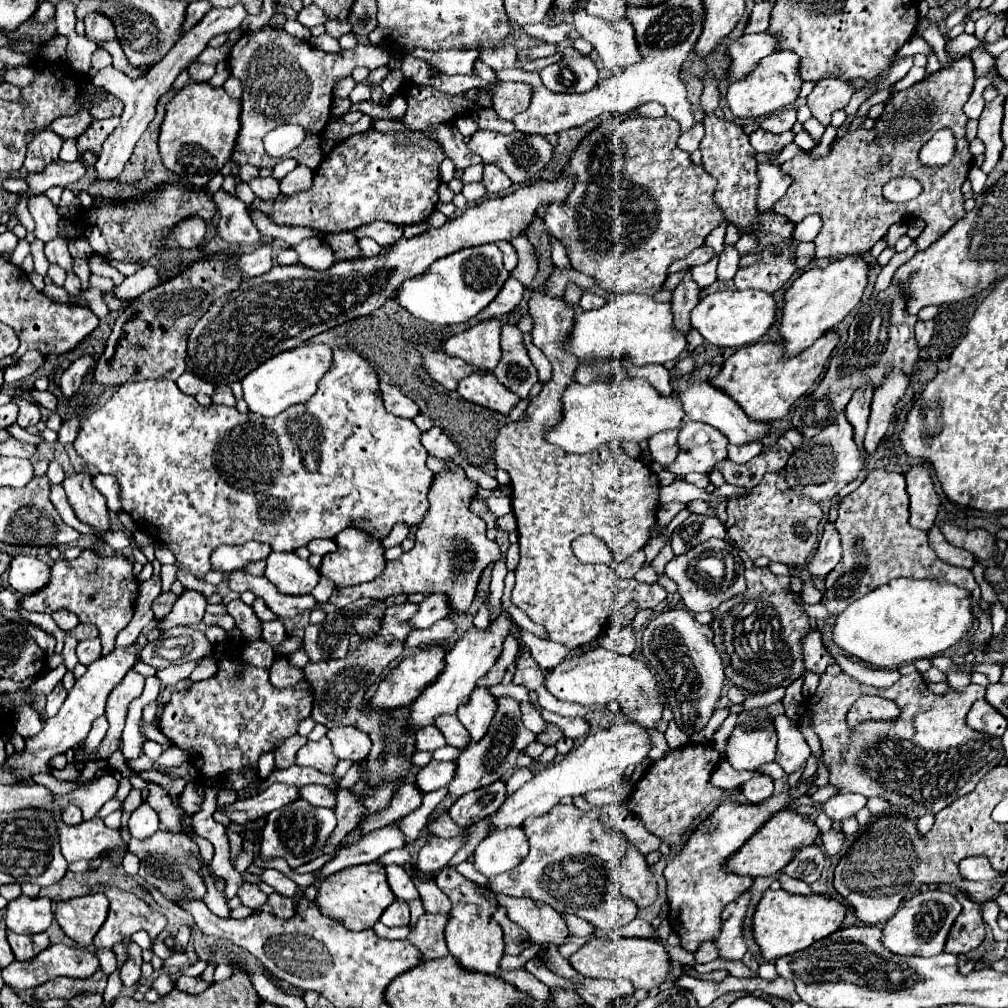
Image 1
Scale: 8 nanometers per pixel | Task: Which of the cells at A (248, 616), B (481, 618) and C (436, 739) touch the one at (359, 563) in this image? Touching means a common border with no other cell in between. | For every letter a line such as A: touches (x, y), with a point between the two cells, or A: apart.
A: apart
B: apart
C: apart

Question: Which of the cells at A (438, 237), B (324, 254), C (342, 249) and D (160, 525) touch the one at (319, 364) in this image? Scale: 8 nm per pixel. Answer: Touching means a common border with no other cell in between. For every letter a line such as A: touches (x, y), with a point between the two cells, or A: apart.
A: touches (270, 359)
B: apart
C: apart
D: touches (298, 403)

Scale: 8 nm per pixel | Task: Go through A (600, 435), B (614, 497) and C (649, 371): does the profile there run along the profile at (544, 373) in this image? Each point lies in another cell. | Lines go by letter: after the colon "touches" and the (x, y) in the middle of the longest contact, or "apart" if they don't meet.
A: apart
B: touches (550, 364)
C: apart

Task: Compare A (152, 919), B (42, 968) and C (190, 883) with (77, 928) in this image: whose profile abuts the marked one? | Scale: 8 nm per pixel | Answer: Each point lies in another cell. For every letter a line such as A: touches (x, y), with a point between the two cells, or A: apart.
A: touches (103, 922)
B: touches (85, 948)
C: apart

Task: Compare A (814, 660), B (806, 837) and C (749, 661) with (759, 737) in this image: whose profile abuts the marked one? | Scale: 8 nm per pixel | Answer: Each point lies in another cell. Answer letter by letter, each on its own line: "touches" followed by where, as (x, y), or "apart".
A: apart
B: apart
C: apart

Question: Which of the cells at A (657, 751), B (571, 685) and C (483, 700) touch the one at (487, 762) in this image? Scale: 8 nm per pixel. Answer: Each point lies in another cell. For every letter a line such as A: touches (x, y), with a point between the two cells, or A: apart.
A: apart
B: apart
C: touches (490, 723)

